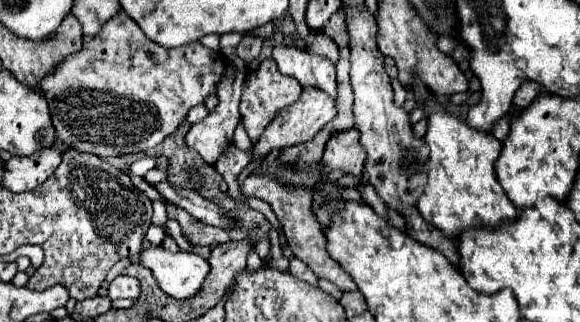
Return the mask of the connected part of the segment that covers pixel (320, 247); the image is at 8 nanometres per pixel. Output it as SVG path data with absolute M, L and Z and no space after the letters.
M249 176L241 184L241 192L245 196L255 196L255 198L261 198L267 204L271 204L277 220L281 222L281 226L285 230L285 236L289 240L289 248L293 250L295 258L303 260L313 270L313 274L317 278L325 278L325 280L333 282L343 292L357 292L359 290L357 284L353 282L353 278L347 276L347 272L327 252L325 234L323 234L321 226L317 224L317 220L315 220L315 216L311 212L311 196L309 196L309 190L289 190L289 188L279 186L275 180L269 180L267 176Z

